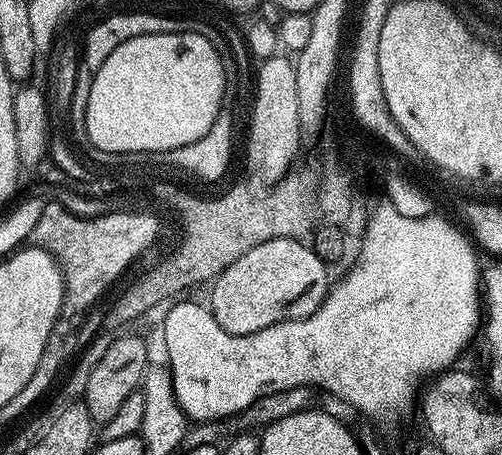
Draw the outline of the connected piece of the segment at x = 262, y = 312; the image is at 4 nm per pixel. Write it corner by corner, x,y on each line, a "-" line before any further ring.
272,239
263,241
263,245
255,245
255,249
248,249
237,261
217,278
212,280
213,292
207,300
213,312
215,321
223,325
223,329
232,335
246,335
255,333
259,329
267,329
267,325
284,323
287,319
305,319
319,305
329,293
331,278
325,272
325,263
299,239

